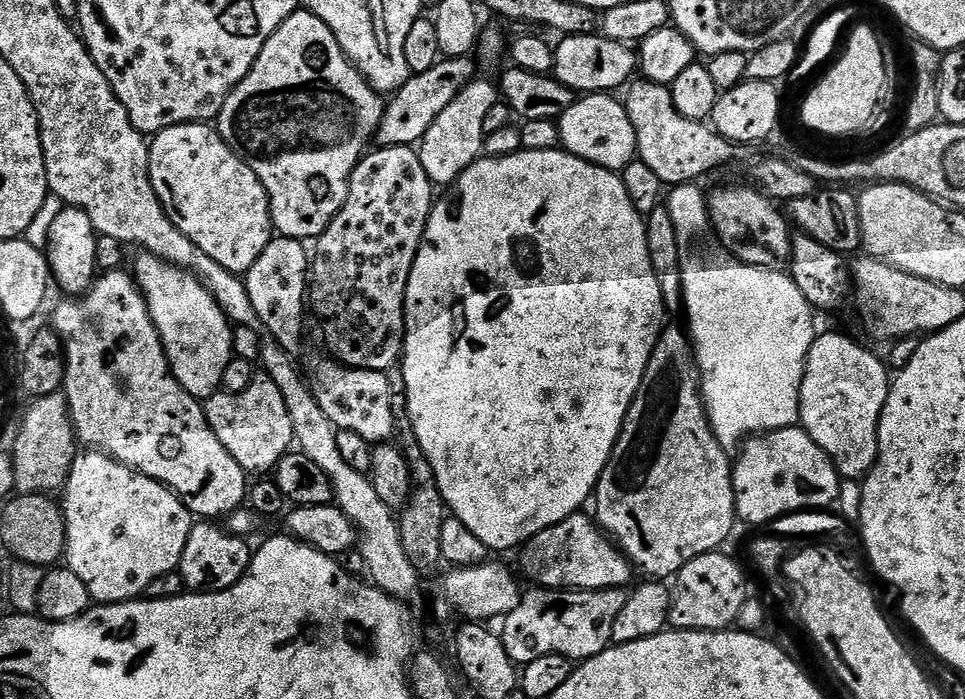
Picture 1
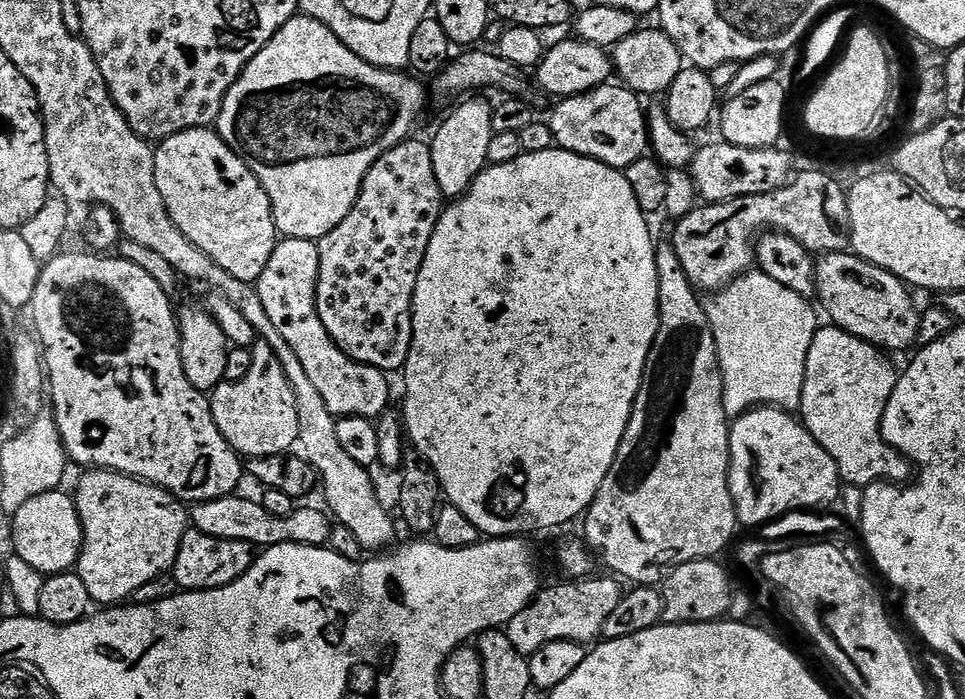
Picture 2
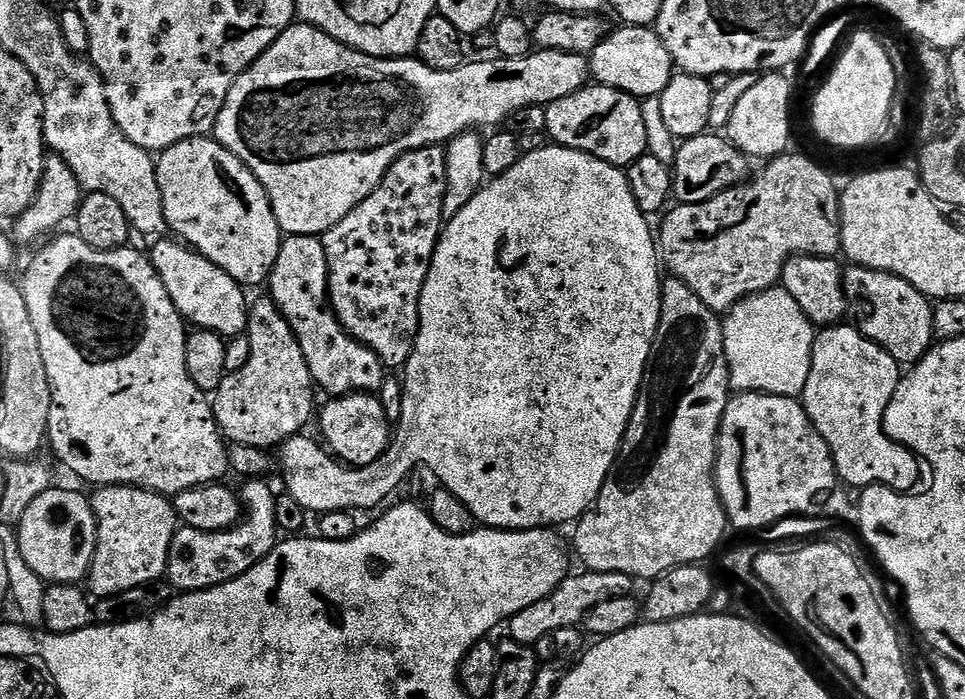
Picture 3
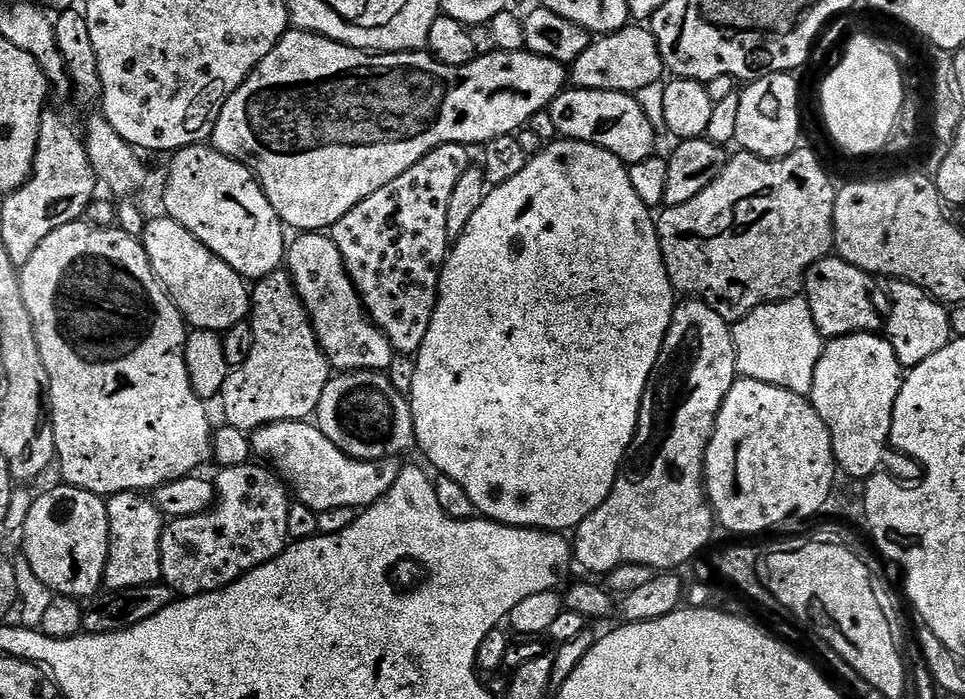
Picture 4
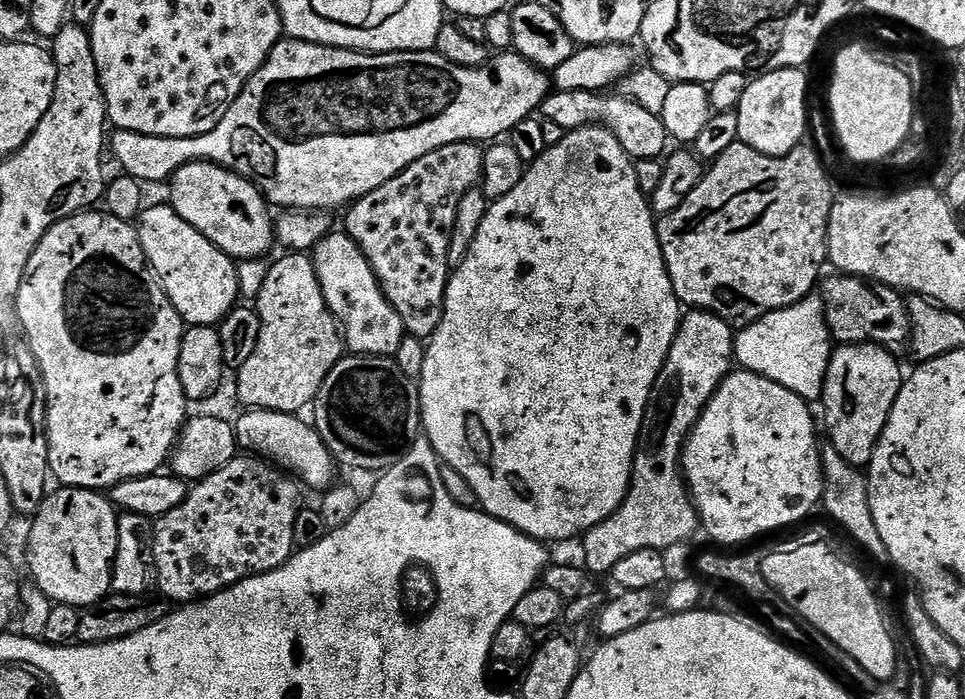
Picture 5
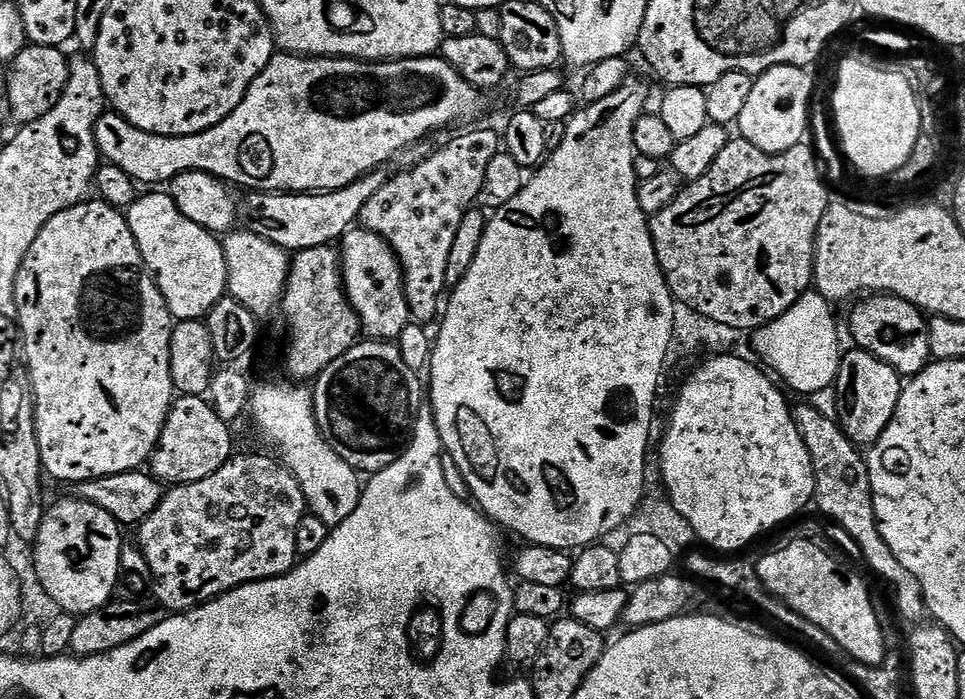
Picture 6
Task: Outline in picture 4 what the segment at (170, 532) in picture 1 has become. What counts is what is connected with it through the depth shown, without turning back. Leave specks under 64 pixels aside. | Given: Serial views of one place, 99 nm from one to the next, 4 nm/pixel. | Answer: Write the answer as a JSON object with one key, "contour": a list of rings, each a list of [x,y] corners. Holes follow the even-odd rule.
{"contour":[[[120,492],[107,497],[108,505],[108,561],[104,567],[104,584],[109,589],[133,588],[154,584],[160,575],[160,539],[166,517],[147,495]]]}

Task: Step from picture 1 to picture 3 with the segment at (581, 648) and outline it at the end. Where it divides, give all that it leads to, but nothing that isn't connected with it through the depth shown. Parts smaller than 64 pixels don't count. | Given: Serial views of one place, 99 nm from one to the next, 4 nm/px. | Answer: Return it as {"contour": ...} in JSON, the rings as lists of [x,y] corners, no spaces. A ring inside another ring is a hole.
{"contour":[[[587,570],[581,573],[581,576],[575,574],[565,576],[564,581],[549,596],[534,602],[534,606],[526,606],[526,610],[511,617],[506,624],[506,629],[508,628],[509,634],[512,635],[509,637],[515,643],[535,646],[542,638],[546,638],[546,634],[554,634],[554,630],[577,627],[590,609],[598,606],[598,602],[606,602],[612,596],[627,596],[633,591],[631,589],[632,584],[634,585],[633,577],[626,574]]]}

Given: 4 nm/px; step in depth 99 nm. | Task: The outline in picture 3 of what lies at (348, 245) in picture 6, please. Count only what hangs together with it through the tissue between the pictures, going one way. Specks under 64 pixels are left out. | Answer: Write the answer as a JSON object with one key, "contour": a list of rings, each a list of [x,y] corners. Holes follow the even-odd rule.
{"contour":[[[284,236],[280,242],[278,258],[272,267],[272,275],[266,281],[267,291],[278,310],[290,322],[290,330],[298,338],[298,346],[302,346],[302,354],[306,354],[306,366],[310,366],[312,383],[317,389],[329,392],[329,397],[349,396],[351,392],[379,393],[386,379],[384,364],[362,342],[358,342],[340,324],[340,319],[332,311],[328,302],[328,263],[324,241],[318,236]]]}

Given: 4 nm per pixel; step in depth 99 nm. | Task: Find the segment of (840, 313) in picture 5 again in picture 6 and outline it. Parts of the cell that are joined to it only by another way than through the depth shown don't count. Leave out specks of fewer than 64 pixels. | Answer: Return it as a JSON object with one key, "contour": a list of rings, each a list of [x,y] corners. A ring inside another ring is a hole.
{"contour":[[[872,294],[860,302],[848,320],[852,340],[856,343],[853,345],[859,351],[874,354],[874,358],[886,362],[886,366],[890,366],[902,378],[917,376],[923,368],[933,363],[925,313],[910,302],[887,294]]]}

